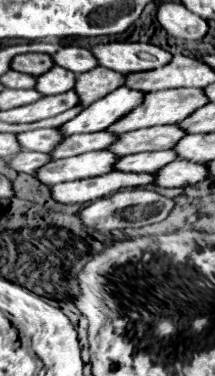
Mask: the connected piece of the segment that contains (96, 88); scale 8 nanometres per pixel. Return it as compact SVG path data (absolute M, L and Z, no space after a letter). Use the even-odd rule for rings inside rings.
M96 66L84 74L78 74L74 92L80 98L80 106L86 108L92 102L100 100L102 96L110 94L112 90L120 88L124 84L124 76L120 72L108 70L104 66Z

